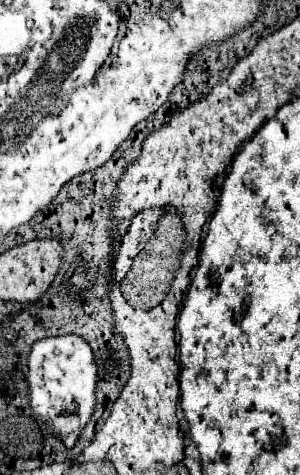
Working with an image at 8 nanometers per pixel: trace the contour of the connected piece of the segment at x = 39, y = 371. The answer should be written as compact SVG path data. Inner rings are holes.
M65 334L55 338L43 338L33 344L29 354L29 392L31 392L31 408L37 418L47 418L49 410L57 414L75 412L73 400L77 400L77 414L81 426L85 426L93 414L95 406L95 378L97 366L93 362L93 352L89 344L77 334Z

